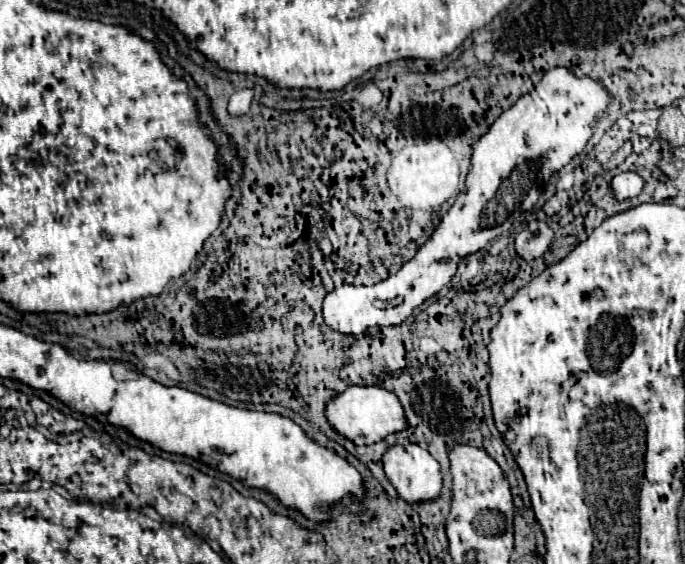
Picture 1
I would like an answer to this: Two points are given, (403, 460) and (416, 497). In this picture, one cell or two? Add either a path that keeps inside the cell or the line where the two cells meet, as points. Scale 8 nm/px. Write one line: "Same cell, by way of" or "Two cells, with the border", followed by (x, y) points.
Same cell, by way of (416, 485)

